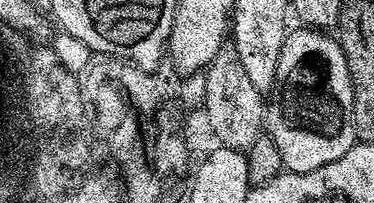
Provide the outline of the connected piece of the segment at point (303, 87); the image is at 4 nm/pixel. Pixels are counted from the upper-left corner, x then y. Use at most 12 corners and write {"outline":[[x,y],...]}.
{"outline":[[293,29],[266,133],[305,174],[358,139],[339,41]]}

